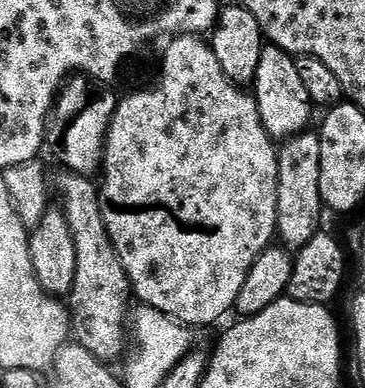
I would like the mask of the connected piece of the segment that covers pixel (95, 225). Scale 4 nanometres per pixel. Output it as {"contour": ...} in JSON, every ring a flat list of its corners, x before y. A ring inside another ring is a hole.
{"contour":[[69,170,63,171,63,176,58,180,58,196,62,199,62,204,60,204,60,210,68,218,68,226,72,230,72,238,76,242,76,282,72,282,72,290,68,297,68,311,70,314,70,319,72,321,72,336,73,339,80,345,84,346,84,350,88,350,92,353,97,360,103,362,111,362,122,352,122,347,127,347,128,344,128,332,124,327,124,317,129,313,132,307,132,293,130,290,130,283,128,282,128,274,124,270,124,266,120,262,120,258,116,254,116,250,112,246,112,238,108,234,108,230,104,226,104,218,102,217,102,211,100,210,100,202,98,201,98,184,95,183,91,177,81,176,75,172]]}

